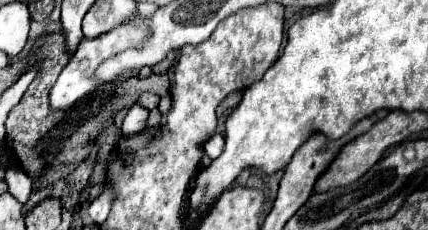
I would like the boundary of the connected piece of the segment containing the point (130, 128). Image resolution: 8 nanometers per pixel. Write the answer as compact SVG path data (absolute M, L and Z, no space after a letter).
M135 104L135 106L127 112L127 116L125 116L125 120L123 120L123 126L121 126L123 134L127 136L127 134L135 134L135 132L145 130L145 126L147 126L147 114L149 114L147 108Z

